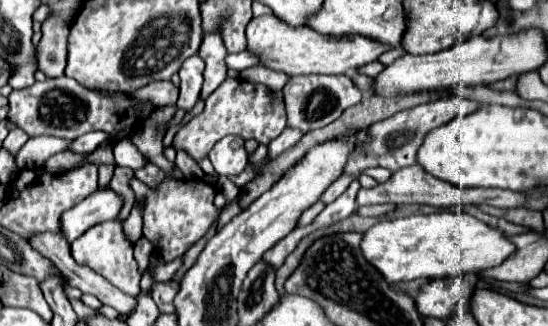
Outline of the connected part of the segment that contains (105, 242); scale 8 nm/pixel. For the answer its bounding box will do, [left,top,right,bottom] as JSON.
[71,221,141,297]

